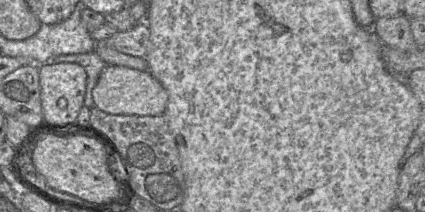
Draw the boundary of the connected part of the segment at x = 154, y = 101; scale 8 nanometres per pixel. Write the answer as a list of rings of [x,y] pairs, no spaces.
[[[107,65],[92,90],[94,106],[111,115],[159,116],[165,113],[168,93],[149,71]]]

